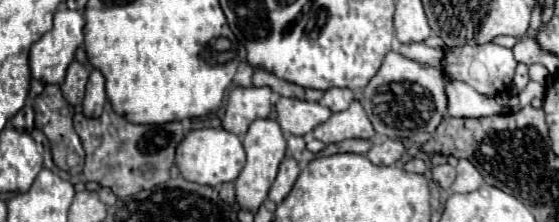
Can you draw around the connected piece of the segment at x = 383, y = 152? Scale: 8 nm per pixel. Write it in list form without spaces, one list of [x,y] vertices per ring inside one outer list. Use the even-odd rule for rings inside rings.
[[[383,139],[379,143],[375,143],[369,151],[367,151],[367,157],[371,163],[375,165],[393,165],[401,159],[403,155],[403,143],[397,141],[397,139]]]

